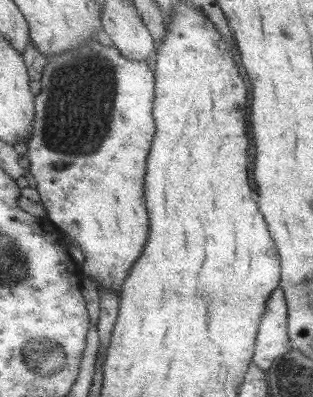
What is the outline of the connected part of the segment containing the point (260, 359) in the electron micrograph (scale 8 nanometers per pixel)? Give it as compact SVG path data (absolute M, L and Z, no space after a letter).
M285 289L276 290L270 301L268 311L264 316L263 325L257 342L255 362L269 372L278 358L293 350L290 337L290 310Z

